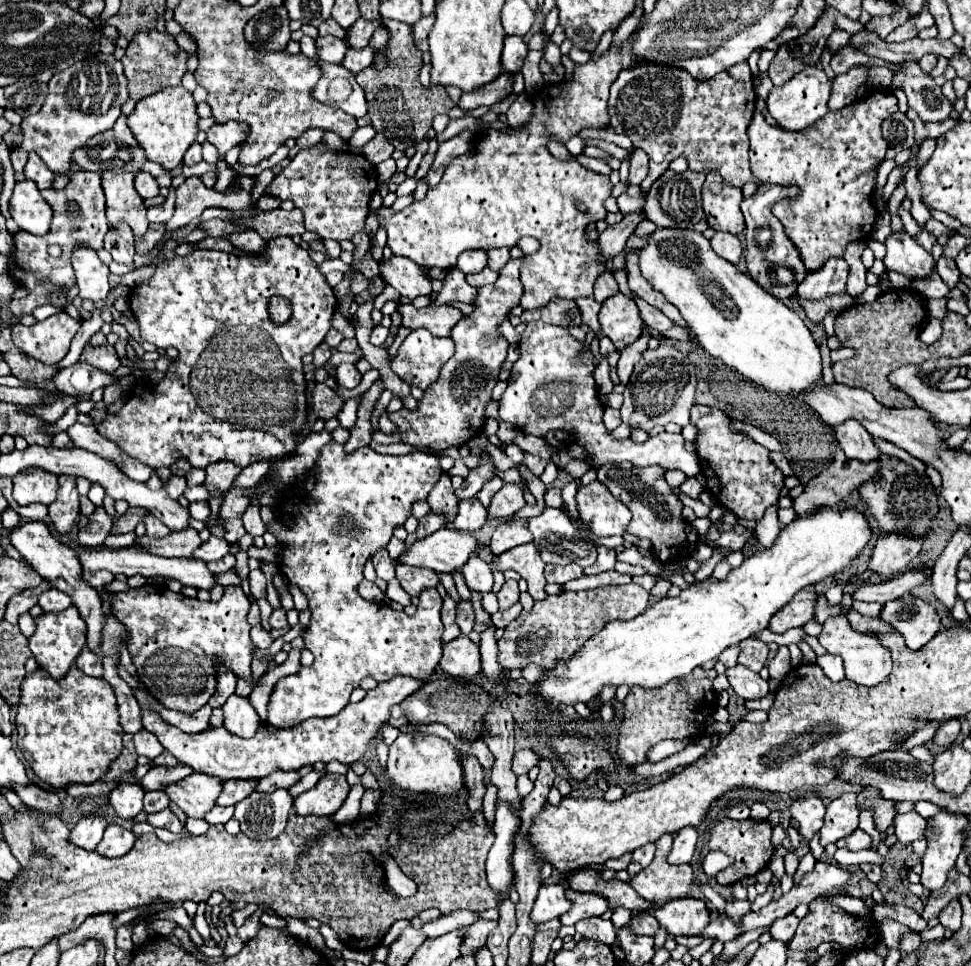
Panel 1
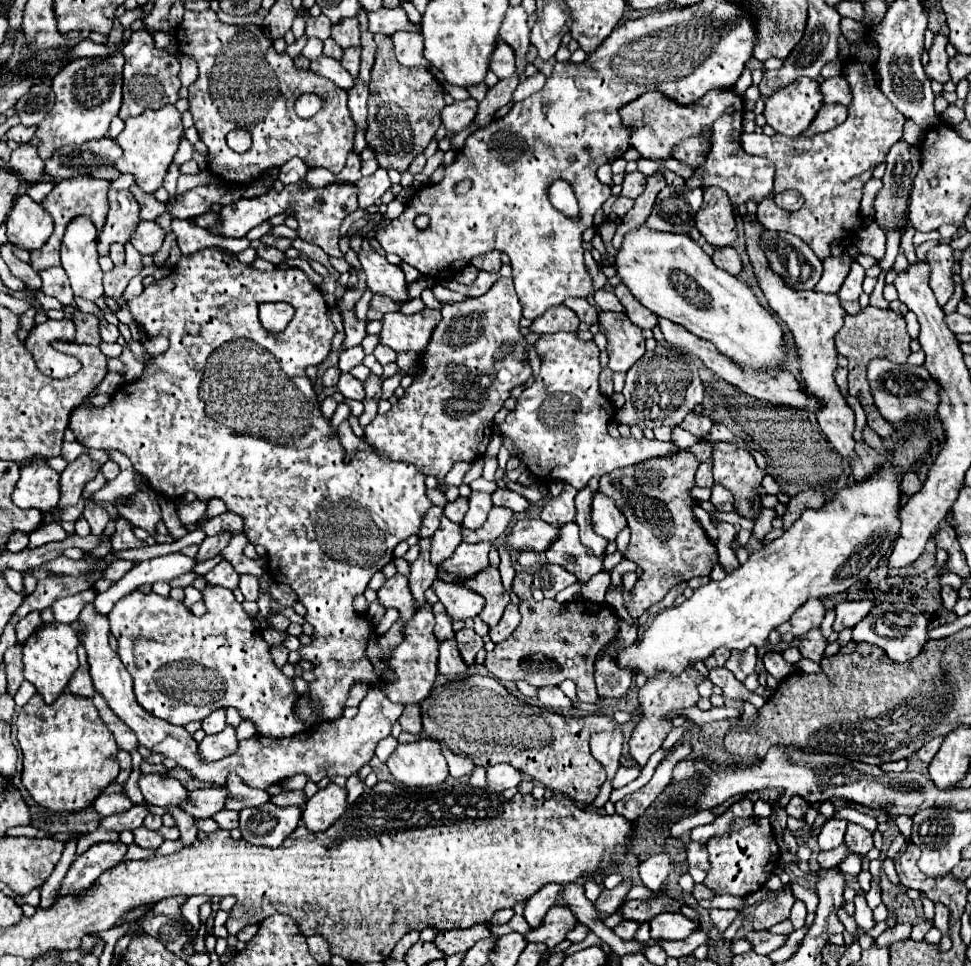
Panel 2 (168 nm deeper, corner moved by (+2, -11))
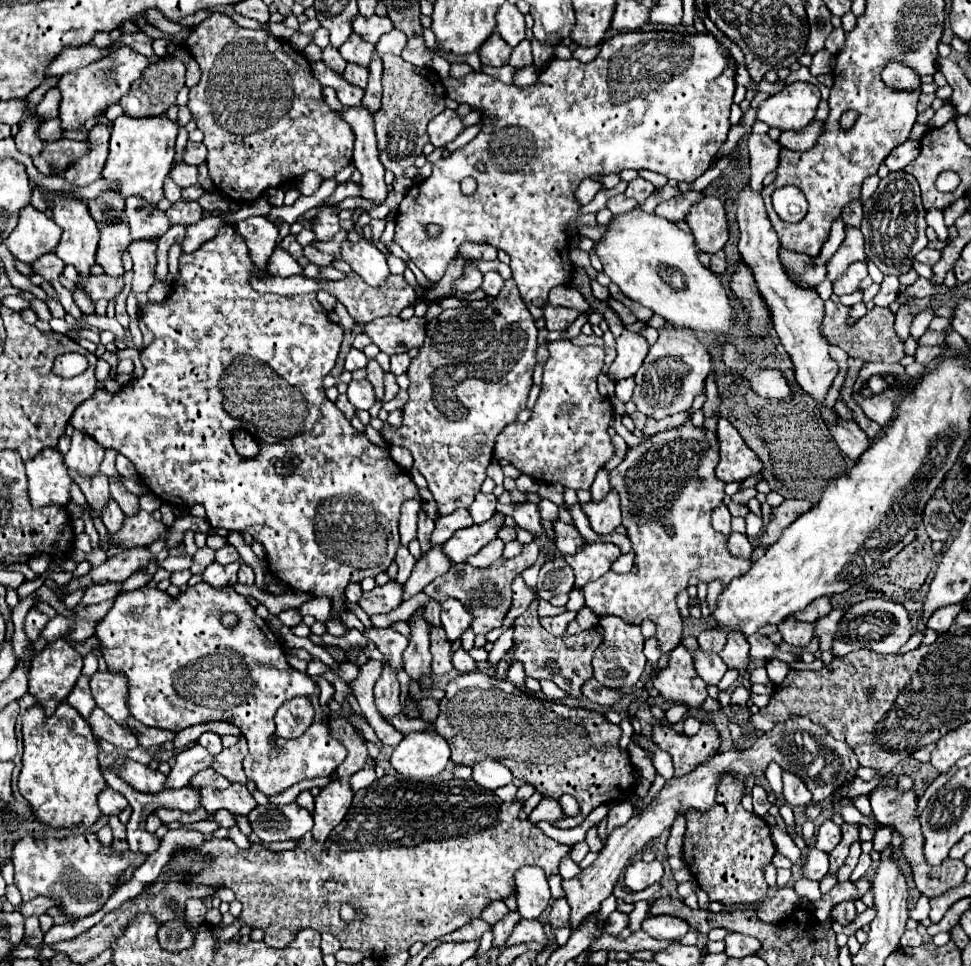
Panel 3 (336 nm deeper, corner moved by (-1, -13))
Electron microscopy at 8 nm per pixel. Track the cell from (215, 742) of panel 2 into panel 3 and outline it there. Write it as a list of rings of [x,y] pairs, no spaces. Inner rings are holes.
[[[199,744],[193,748],[177,754],[177,764],[171,768],[165,780],[165,788],[185,788],[189,786],[189,780],[203,768],[209,768],[213,762],[213,756]]]

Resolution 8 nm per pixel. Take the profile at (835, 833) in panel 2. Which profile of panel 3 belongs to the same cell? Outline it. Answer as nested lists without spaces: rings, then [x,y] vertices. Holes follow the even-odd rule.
[[[825,820],[815,832],[815,848],[821,852],[831,852],[841,840],[841,830],[831,820]]]

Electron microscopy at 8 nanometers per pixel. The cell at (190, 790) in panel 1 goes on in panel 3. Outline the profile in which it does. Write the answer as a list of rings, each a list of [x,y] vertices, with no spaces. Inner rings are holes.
[[[125,760],[119,766],[119,778],[123,778],[139,792],[149,792],[149,794],[161,792],[165,786],[165,776],[159,770],[151,770],[149,766],[143,766],[133,760]]]

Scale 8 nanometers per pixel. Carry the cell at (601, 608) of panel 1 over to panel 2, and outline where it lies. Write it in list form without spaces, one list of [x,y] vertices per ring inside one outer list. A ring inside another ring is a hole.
[[[528,600],[520,602],[522,622],[512,632],[512,636],[500,644],[486,656],[488,672],[498,680],[524,680],[532,686],[558,686],[562,680],[570,678],[576,682],[578,698],[582,702],[596,702],[598,694],[594,690],[594,660],[600,648],[604,648],[618,634],[618,616],[608,604],[594,604],[590,600],[572,600],[572,602],[556,602],[556,600]]]

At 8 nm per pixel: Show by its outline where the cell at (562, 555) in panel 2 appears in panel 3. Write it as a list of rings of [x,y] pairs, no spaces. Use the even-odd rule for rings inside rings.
[[[585,544],[577,554],[565,556],[565,562],[575,572],[575,588],[583,588],[587,582],[601,578],[611,564],[621,556],[615,544]]]

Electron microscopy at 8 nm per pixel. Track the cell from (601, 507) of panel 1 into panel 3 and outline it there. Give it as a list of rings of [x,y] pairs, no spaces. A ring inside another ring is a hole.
[[[613,490],[601,502],[581,504],[581,510],[589,518],[589,524],[597,534],[609,534],[621,524],[619,496]]]

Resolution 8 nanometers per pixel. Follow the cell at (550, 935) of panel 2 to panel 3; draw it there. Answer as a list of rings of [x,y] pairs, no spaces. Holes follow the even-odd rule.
[[[521,920],[517,924],[517,928],[513,930],[513,934],[509,936],[509,940],[505,942],[505,946],[513,946],[513,944],[527,944],[527,942],[539,942],[545,944],[545,932],[543,932],[543,924],[539,920]]]

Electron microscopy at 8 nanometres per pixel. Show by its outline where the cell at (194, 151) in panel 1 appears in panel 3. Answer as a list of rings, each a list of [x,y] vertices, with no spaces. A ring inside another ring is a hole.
[[[177,162],[173,166],[173,172],[169,174],[171,180],[179,186],[179,188],[187,188],[197,184],[197,166],[189,166],[189,164],[181,164]]]

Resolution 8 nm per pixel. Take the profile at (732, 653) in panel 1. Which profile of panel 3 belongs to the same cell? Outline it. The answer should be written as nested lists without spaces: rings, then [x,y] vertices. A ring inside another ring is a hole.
[[[705,628],[701,630],[701,634],[697,636],[699,646],[703,652],[721,652],[721,648],[725,646],[725,632],[717,632],[717,628]]]

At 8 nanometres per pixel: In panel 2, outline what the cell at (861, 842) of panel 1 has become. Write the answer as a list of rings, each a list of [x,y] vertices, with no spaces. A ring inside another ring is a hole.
[[[842,844],[842,846],[838,846],[838,848],[830,850],[830,852],[820,852],[818,862],[820,862],[822,868],[834,868],[834,866],[840,866],[848,858],[848,854],[850,854],[848,846]]]

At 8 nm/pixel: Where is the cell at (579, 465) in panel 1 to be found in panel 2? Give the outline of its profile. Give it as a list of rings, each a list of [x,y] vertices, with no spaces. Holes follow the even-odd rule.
[[[564,484],[564,490],[556,498],[548,498],[540,510],[540,518],[550,526],[562,526],[566,522],[574,522],[576,516],[575,496],[578,490],[574,486]]]

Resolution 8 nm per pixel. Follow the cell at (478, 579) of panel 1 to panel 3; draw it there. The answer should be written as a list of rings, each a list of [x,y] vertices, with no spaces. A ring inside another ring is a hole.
[[[445,600],[441,606],[443,606],[441,626],[443,626],[445,634],[447,634],[447,640],[449,642],[455,642],[469,628],[473,616],[457,600]]]

